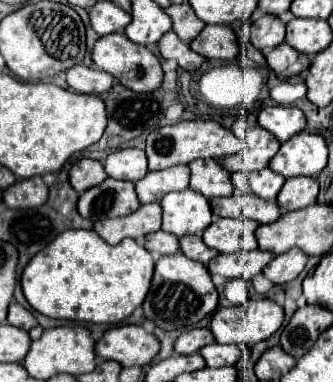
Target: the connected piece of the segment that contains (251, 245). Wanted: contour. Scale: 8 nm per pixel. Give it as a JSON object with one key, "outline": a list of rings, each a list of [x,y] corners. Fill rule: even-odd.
{"outline":[[[214,219],[210,223],[210,227],[202,233],[202,239],[208,247],[220,251],[220,253],[236,253],[240,251],[240,239],[242,250],[251,251],[258,248],[258,243],[255,237],[255,229],[260,223],[255,223],[251,219]]]}

